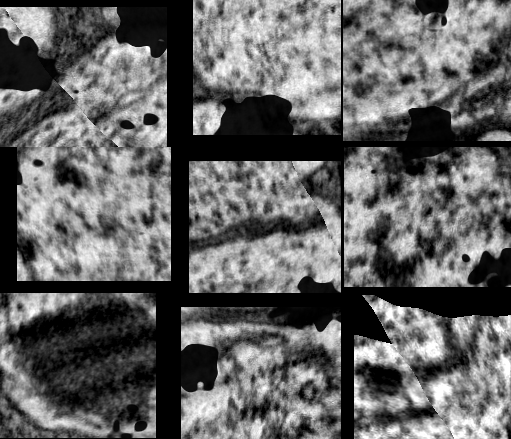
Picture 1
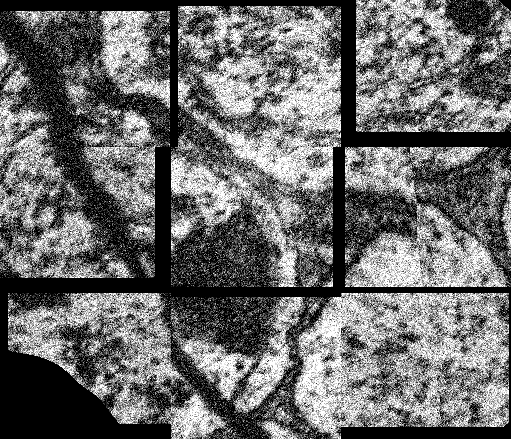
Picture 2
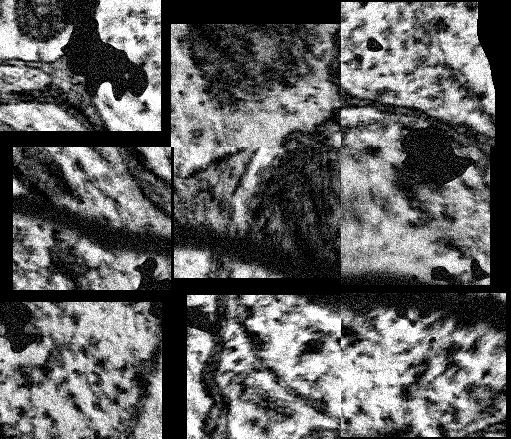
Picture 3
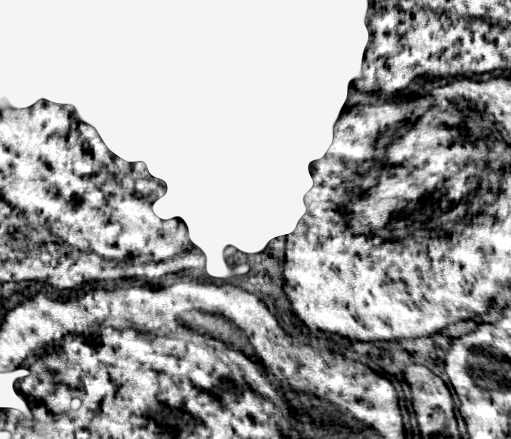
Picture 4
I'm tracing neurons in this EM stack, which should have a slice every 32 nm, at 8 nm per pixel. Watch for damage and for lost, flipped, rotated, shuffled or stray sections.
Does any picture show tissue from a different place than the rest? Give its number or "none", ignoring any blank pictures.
none

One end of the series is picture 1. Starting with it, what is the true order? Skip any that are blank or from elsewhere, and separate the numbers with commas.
1, 2, 3, 4

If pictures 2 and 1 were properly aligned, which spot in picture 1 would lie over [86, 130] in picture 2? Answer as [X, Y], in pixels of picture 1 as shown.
[481, 92]

